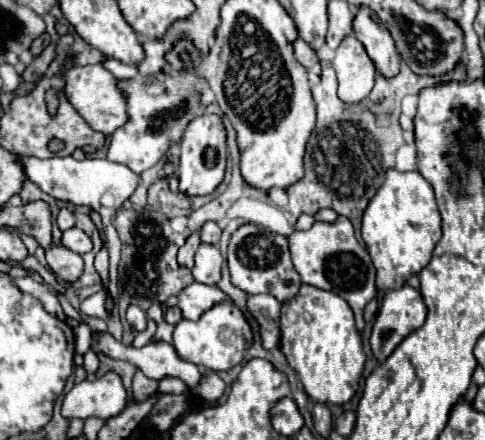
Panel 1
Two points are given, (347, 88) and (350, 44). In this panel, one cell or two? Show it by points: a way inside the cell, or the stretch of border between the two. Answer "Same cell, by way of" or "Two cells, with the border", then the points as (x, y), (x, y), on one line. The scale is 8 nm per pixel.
Same cell, by way of (343, 66)

